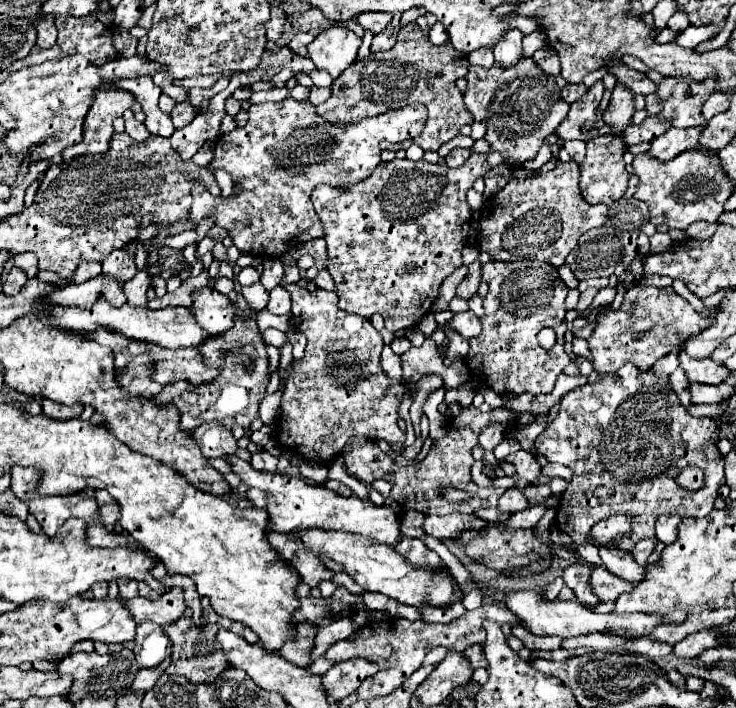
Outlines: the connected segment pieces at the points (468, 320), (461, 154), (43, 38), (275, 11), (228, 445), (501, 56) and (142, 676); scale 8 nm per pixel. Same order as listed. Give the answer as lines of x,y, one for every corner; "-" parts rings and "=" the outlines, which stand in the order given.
471,311
455,313
453,319
449,321
449,327
455,329
465,339
471,339
471,337
479,337
481,335
481,323
479,323
479,319
=
453,149
449,155
447,155
447,165
449,167
459,167
459,165
463,165
467,159
469,159
469,155
471,155
471,151
469,149
=
47,15
45,19
39,19
37,21
37,45
39,47
53,47
55,45
55,39
57,39
57,29
53,25
55,17
53,15
=
271,7
271,19
269,19
269,25
267,25
267,39
269,41
275,43
283,35
285,21
287,21
285,11
279,9
279,7
=
215,421
201,425
193,431
193,435
207,459
227,457
237,451
237,439
233,437
233,433
223,425
217,425
=
515,29
515,31
509,31
509,33
497,43
497,47
493,49
493,53
495,53
495,63
497,63
499,67
503,67
503,69
509,69
509,67
517,65
519,59
521,59
521,51
523,51
521,41
523,41
523,33
521,33
521,31
517,31
517,29
=
165,659
165,661
163,661
163,665
159,665
159,667
141,669
141,671
137,673
135,681
133,681
133,687
131,687
131,691
149,691
151,687
155,687
157,679
161,677
161,673
163,673
163,671
165,671
165,667
169,665
169,661
171,661
171,659

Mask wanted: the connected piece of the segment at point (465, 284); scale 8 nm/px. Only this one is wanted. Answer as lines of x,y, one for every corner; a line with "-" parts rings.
475,261
469,265
469,273
465,275
465,279
459,283
457,287
457,297
461,299
471,299
473,295
477,295
479,283
481,283
481,263

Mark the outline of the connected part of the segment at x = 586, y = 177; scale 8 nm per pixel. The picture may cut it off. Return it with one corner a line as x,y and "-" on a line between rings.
613,133
599,135
597,139
587,141
587,157
581,163
581,179
579,179
579,189
587,203
611,205
613,201
623,197
627,189
627,181
629,181
629,173
625,171
625,161
623,161
625,151
627,151
625,141

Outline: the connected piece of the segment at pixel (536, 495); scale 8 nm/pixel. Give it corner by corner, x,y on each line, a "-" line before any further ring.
529,485
529,487
523,489
523,493
525,493
525,497
529,499
529,505
531,505
531,507
533,507
533,505
541,505
549,495
553,495
547,485

